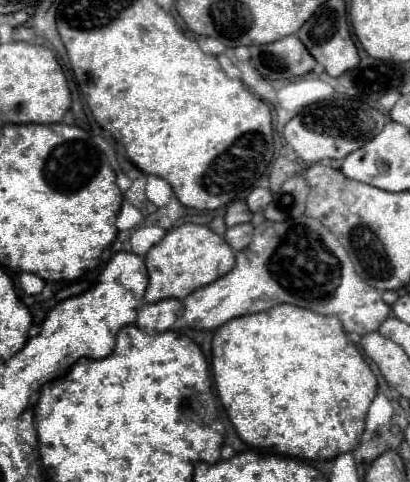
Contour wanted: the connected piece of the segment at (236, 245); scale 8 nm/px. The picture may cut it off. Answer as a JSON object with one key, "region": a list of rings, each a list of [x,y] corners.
{"region":[[[237,224],[227,228],[225,240],[233,250],[243,250],[253,238],[253,224]]]}

